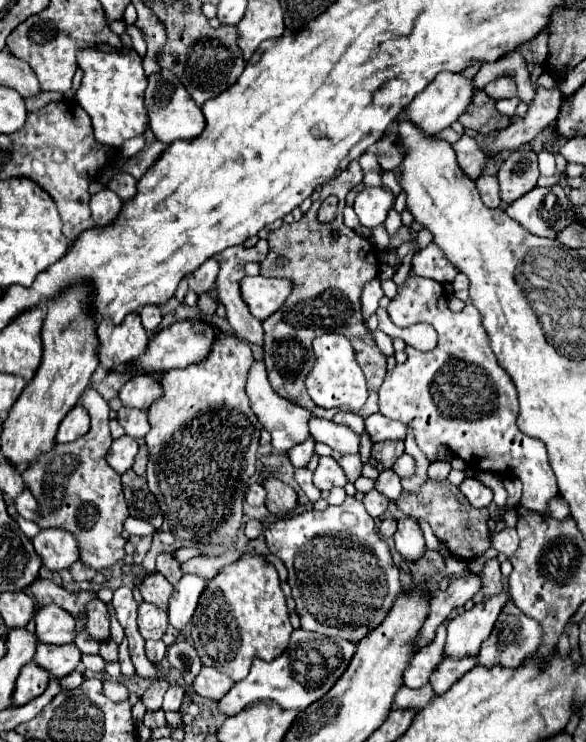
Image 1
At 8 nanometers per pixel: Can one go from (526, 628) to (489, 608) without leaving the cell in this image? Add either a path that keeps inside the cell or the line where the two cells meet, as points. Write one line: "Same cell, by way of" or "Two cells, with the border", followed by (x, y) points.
Two cells, with the border (477, 656), (478, 651), (480, 651), (480, 645), (490, 636), (504, 605), (510, 600)

